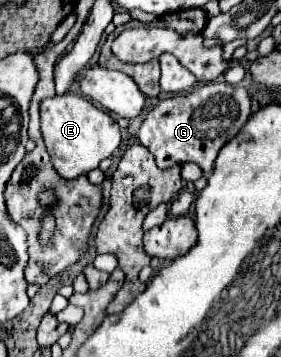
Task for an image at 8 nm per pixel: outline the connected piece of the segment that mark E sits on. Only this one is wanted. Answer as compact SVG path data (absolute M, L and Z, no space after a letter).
M63 94L41 102L41 134L51 154L51 162L61 178L77 178L99 168L99 162L109 158L121 144L119 124L83 96Z

